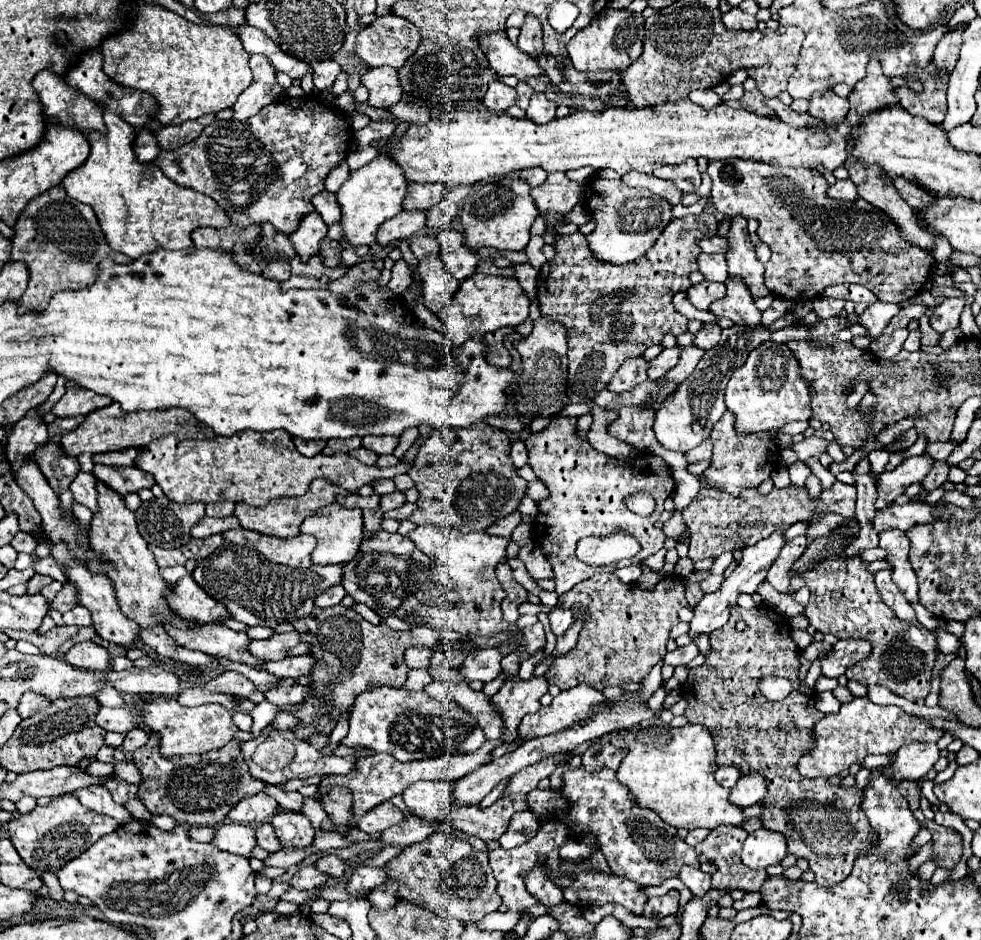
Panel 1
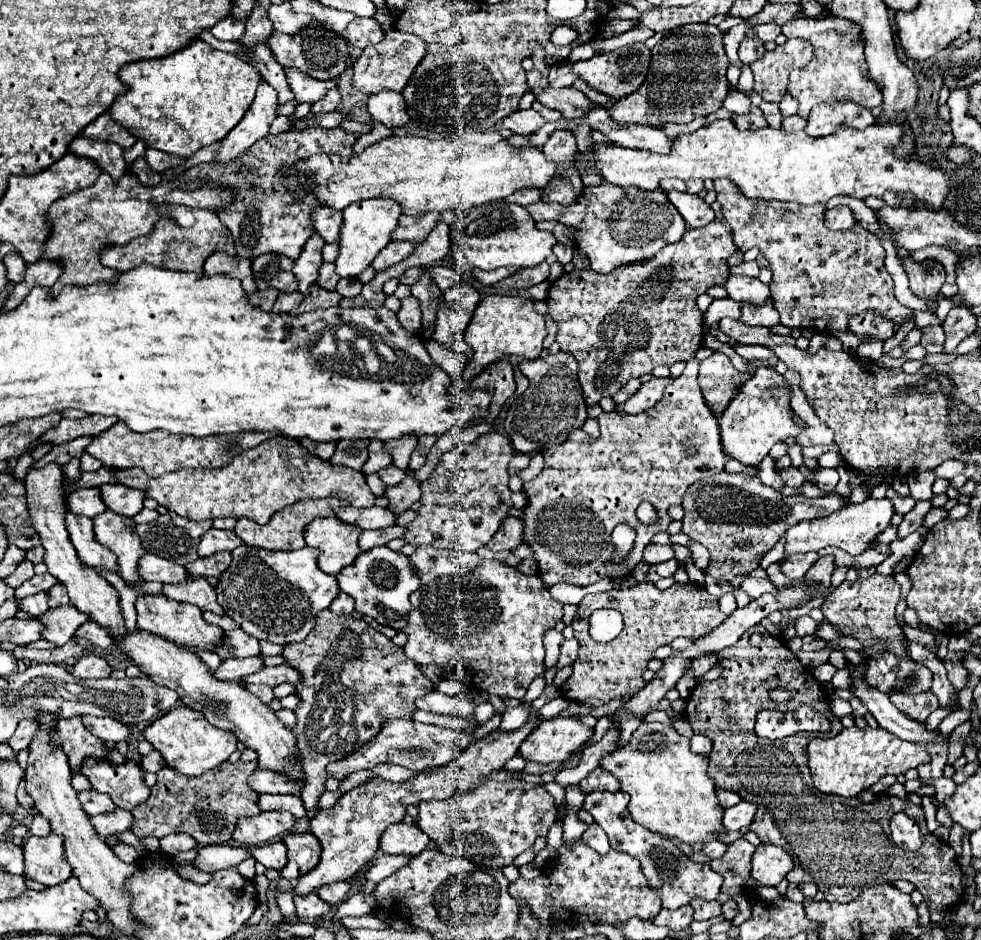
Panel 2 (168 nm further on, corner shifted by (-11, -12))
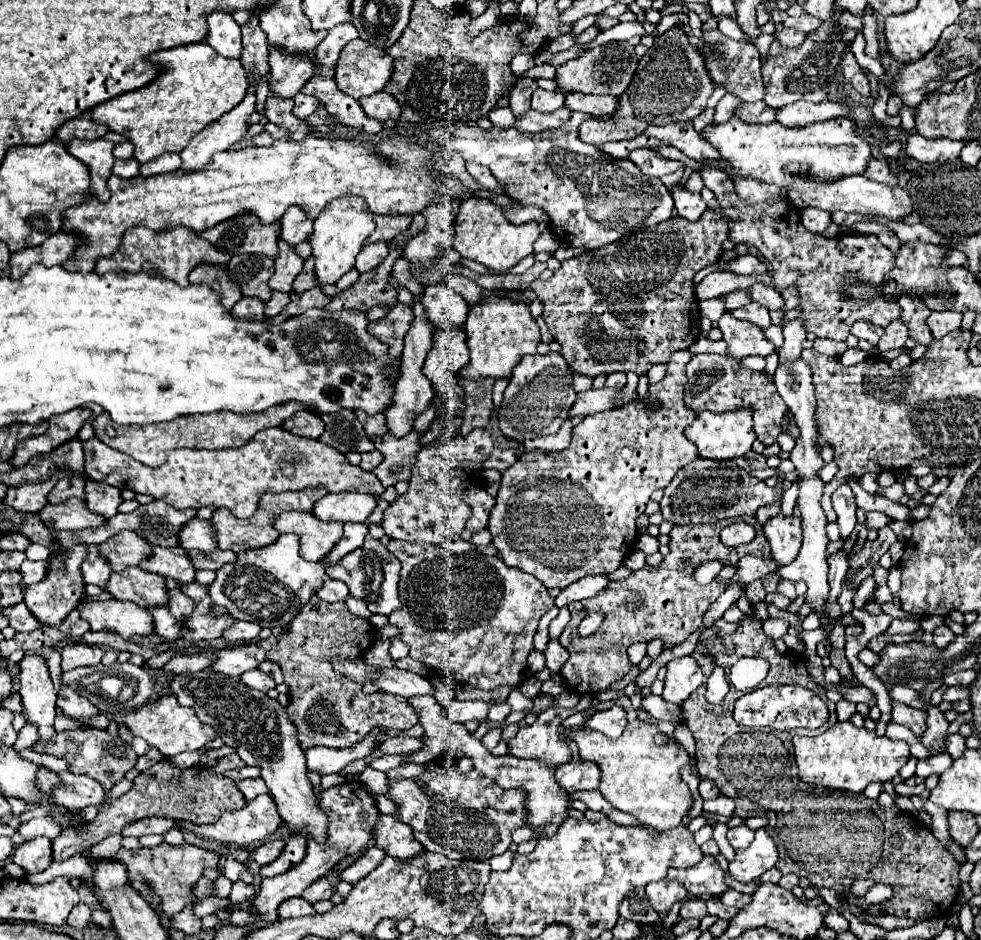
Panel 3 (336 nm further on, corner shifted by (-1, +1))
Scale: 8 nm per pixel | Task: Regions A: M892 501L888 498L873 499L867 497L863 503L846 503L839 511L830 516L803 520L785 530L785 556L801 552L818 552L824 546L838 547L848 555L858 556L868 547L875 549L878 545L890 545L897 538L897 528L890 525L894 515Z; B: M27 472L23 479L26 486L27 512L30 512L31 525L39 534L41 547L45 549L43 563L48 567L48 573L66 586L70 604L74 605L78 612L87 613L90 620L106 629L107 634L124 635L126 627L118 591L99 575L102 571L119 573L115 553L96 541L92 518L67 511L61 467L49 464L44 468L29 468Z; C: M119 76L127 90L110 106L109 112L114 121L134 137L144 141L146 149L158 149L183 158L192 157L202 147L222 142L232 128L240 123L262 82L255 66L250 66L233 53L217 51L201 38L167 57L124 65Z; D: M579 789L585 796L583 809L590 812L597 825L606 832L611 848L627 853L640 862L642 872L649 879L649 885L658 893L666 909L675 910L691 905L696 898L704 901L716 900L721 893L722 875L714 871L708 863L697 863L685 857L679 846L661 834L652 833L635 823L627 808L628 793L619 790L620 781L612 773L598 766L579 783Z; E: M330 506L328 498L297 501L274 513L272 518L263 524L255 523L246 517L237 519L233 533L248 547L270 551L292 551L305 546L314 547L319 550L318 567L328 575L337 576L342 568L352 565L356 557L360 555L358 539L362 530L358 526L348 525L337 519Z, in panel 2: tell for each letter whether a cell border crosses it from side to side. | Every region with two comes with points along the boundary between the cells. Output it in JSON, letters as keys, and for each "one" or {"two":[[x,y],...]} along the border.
{"A":{"two":[[890,526],[888,525],[880,532],[870,546]]},"B":{"two":[[67,511],[64,515],[65,527],[78,559],[99,573]]},"C":"one","D":{"two":[[618,790],[598,790],[589,792],[585,796]]},"E":{"two":[[333,516],[314,518],[304,528],[303,541],[306,545]]}}

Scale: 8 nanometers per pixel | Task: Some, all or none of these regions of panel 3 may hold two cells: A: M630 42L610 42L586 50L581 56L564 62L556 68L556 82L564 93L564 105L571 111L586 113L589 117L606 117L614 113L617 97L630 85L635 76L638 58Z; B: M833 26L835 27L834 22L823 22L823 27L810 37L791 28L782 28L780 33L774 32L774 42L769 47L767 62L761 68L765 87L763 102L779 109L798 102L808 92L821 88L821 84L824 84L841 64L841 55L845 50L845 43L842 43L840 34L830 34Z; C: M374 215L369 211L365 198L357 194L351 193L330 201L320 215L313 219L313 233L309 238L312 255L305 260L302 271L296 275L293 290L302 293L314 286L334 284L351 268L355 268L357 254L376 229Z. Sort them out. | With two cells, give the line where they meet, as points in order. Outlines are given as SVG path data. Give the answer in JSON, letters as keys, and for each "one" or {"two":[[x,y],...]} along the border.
{"A":{"two":[[564,93],[566,91],[584,91],[616,97]]},"B":{"two":[[807,37],[798,47],[791,49],[786,49],[774,41]]},"C":{"two":[[312,255],[314,270],[317,285]]}}

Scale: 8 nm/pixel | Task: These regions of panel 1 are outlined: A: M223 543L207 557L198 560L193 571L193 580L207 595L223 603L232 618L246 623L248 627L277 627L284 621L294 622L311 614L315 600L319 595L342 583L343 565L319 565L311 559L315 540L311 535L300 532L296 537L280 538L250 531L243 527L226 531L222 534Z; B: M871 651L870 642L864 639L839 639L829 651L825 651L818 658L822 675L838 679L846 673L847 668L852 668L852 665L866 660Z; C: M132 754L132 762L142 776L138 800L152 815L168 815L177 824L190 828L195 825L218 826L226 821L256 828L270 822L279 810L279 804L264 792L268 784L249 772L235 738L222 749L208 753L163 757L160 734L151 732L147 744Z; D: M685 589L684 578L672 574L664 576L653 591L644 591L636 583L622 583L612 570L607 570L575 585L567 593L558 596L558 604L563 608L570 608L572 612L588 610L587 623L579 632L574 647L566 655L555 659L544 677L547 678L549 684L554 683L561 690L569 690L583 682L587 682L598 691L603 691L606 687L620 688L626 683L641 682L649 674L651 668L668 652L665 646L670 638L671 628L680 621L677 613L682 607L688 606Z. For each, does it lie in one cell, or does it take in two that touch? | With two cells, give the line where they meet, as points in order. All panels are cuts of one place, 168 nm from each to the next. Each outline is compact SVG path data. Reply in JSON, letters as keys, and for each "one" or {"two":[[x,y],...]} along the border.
{"A":"one","B":"one","C":{"two":[[263,792],[259,791],[250,796],[243,797],[226,814],[225,818],[227,820]]},"D":"one"}

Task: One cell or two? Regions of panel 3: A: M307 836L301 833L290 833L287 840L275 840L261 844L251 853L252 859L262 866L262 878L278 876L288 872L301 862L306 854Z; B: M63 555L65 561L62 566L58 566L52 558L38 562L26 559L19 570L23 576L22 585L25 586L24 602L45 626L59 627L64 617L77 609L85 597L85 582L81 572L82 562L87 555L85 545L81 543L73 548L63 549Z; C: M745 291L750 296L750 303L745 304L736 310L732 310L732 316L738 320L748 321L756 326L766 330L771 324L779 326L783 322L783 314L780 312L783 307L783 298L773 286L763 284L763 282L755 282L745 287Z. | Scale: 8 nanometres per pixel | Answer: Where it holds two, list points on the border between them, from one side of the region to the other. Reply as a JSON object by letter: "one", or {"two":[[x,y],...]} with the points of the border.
{"A":{"two":[[285,841],[280,853],[272,861],[262,866]]},"B":{"two":[[48,560],[49,573],[46,577],[37,583],[32,583],[25,587]]},"C":{"two":[[751,301],[760,303],[769,312],[771,323]]}}

